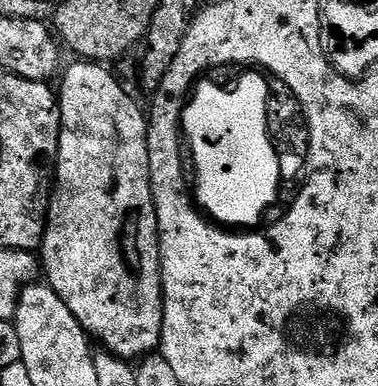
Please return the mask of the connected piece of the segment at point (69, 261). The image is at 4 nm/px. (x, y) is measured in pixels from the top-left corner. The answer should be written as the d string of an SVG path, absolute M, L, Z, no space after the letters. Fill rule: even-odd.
M73 60L63 70L65 79L59 86L59 105L61 108L61 135L57 149L57 164L55 167L55 185L49 199L49 212L45 223L45 234L41 237L39 262L43 267L44 281L71 308L71 316L79 320L90 339L102 342L108 353L116 358L140 360L156 351L161 345L163 332L163 288L161 287L161 241L157 231L157 213L151 192L151 176L149 175L149 124L144 109L137 107L137 102L121 87L121 82L112 74L108 65L100 62Z

